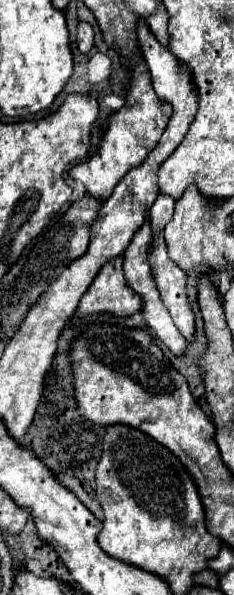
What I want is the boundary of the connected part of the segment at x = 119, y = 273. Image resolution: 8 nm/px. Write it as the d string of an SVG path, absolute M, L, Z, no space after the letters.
M120 257L108 261L104 269L100 269L94 283L84 293L76 317L92 315L92 313L110 313L114 317L130 317L140 311L140 295L132 293L124 281L124 271L120 265Z

